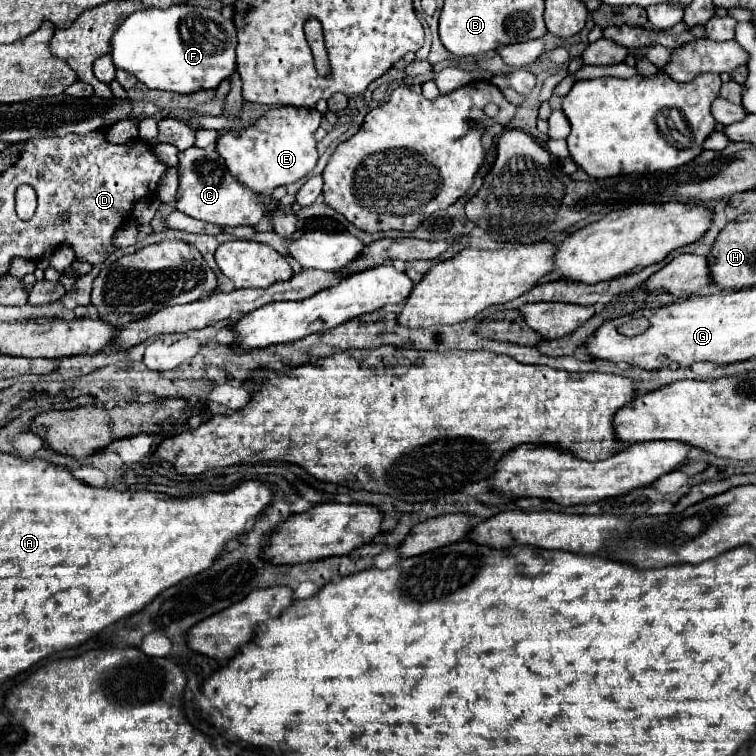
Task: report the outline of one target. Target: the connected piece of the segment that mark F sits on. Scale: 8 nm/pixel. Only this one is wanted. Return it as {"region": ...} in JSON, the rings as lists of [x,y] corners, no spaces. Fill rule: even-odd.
{"region":[[[173,5],[169,9],[141,9],[131,13],[111,37],[111,59],[117,69],[123,69],[145,83],[149,89],[163,89],[173,93],[195,93],[201,89],[217,89],[223,79],[235,71],[237,31],[231,19],[225,19],[215,9],[193,5]]]}

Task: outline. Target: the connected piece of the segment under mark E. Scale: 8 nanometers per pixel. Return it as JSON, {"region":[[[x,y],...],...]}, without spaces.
{"region":[[[273,107],[247,129],[235,129],[221,135],[217,151],[225,159],[233,177],[251,185],[251,189],[259,193],[271,193],[275,187],[291,185],[315,169],[319,161],[315,131],[319,125],[321,113],[317,109]]]}

